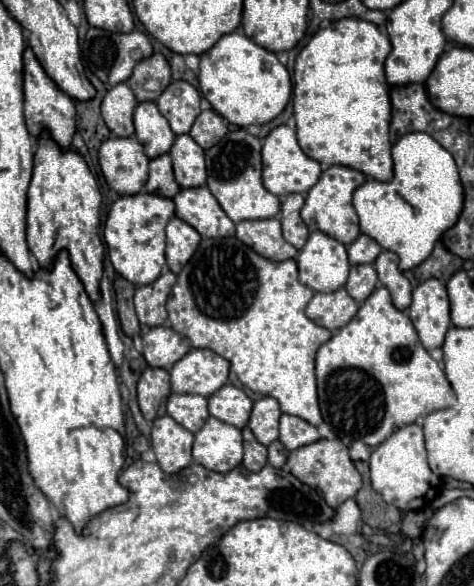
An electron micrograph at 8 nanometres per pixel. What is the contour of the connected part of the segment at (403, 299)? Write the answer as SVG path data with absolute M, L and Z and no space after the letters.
M383 251L379 259L375 261L375 271L379 275L379 281L391 291L393 305L399 311L409 309L411 305L411 283L409 279L399 271L399 257L391 251Z

